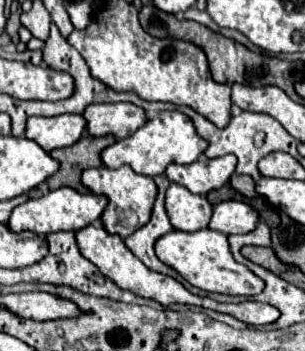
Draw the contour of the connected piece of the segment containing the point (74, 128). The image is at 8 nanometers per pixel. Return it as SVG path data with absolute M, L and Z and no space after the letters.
M62 114L52 118L28 118L26 138L38 142L44 150L72 146L86 130L86 118L80 114Z

